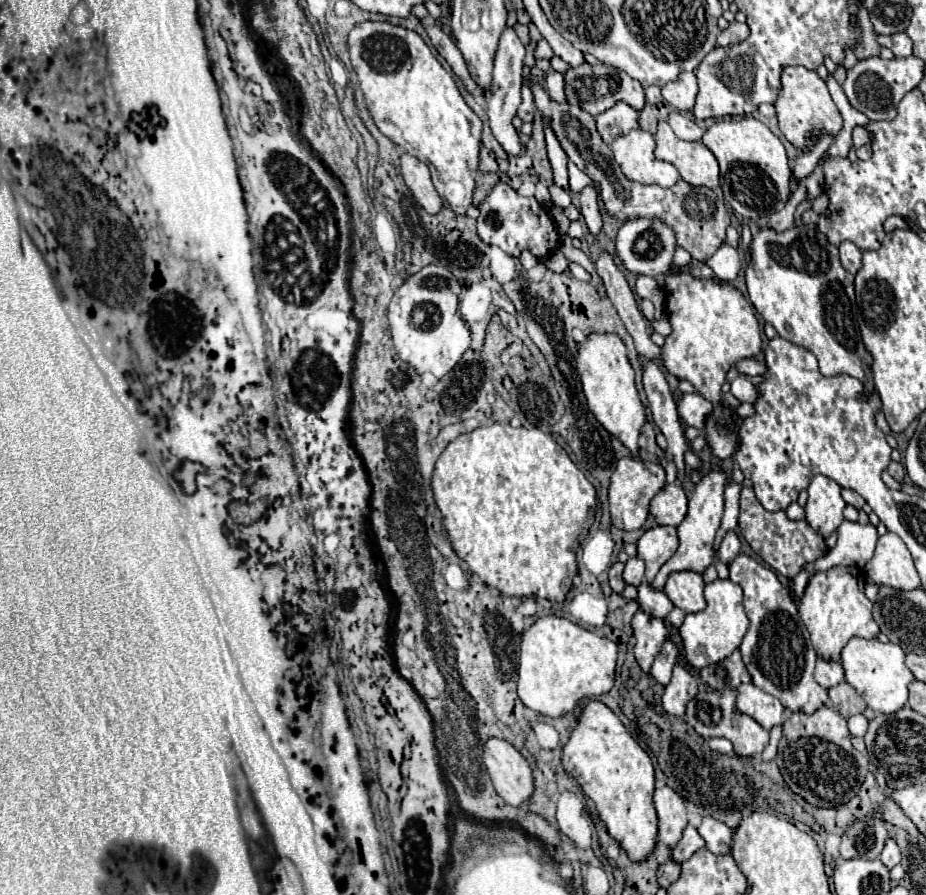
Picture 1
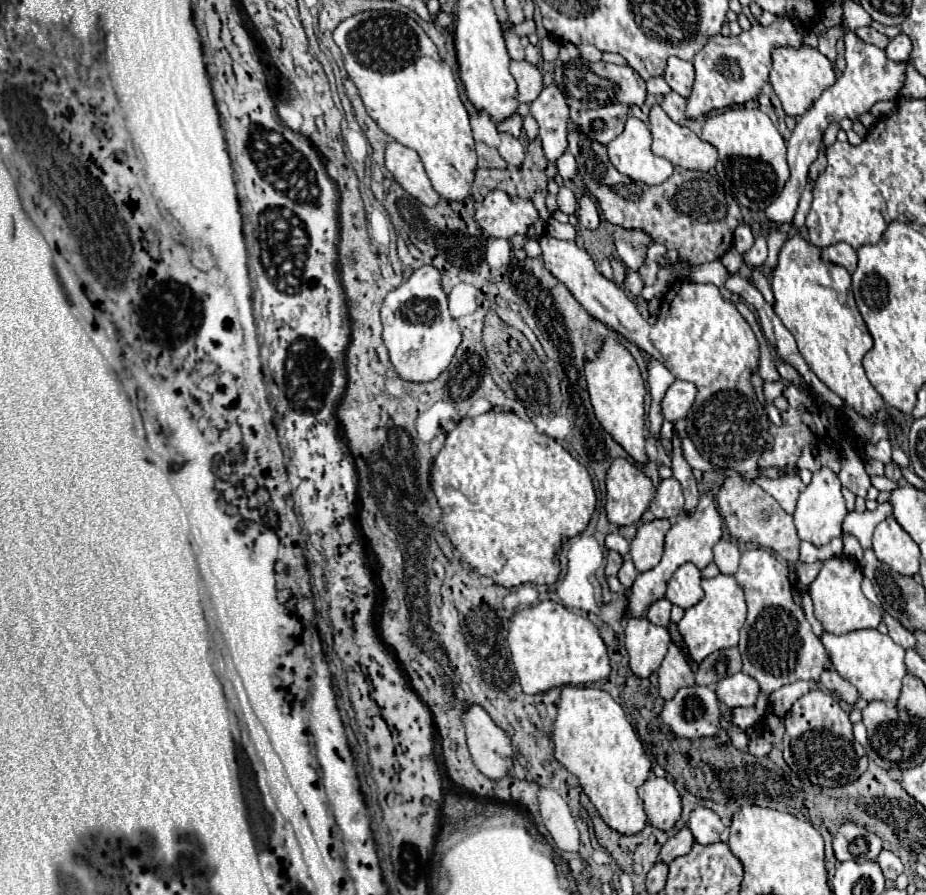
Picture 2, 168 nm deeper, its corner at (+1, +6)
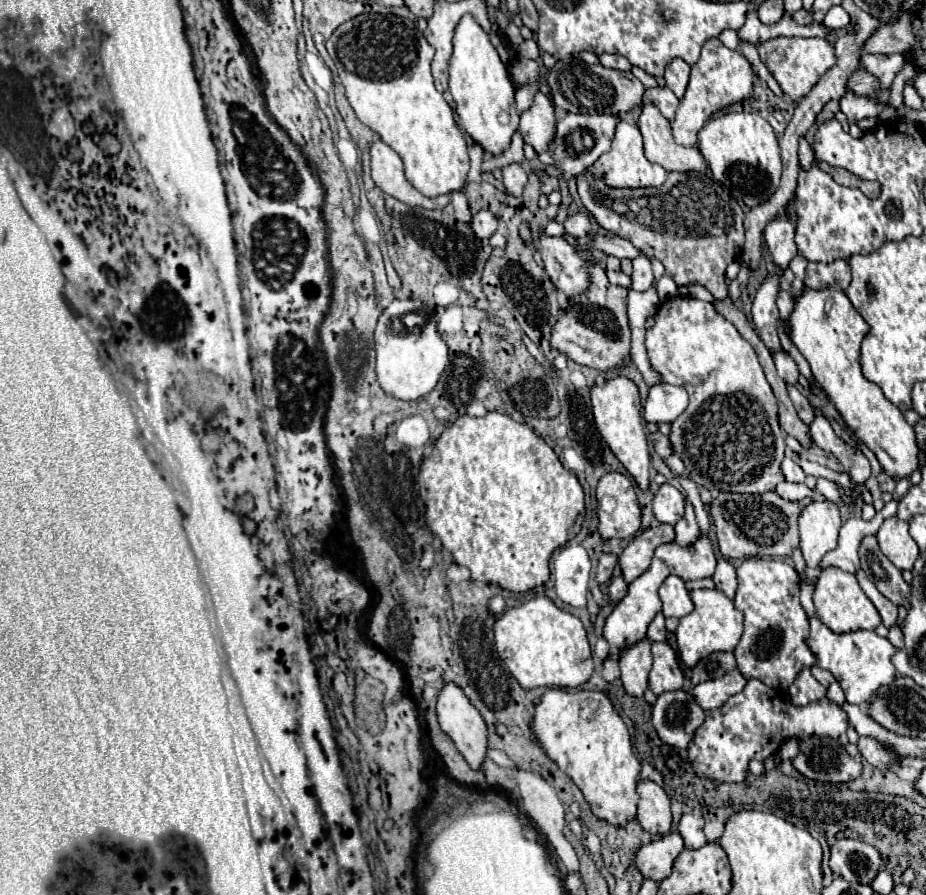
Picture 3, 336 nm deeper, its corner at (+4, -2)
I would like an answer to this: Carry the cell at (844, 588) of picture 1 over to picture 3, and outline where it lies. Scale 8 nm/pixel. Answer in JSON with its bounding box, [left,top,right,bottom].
[812,567,882,633]

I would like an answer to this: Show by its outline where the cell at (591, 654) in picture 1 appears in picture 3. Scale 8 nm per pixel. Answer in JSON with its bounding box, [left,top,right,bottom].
[494,595,594,689]

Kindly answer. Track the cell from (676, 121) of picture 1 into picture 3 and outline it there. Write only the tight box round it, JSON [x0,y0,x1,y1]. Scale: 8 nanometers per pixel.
[646,87,680,121]

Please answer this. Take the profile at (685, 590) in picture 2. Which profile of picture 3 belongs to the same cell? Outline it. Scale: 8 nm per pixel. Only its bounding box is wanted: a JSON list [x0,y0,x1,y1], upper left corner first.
[658,575,694,617]

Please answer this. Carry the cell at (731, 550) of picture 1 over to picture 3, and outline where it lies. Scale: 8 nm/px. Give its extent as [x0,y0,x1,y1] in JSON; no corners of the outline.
[714,559,736,599]

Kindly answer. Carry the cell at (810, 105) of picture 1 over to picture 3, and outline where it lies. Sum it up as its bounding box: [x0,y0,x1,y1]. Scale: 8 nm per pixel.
[756,37,836,101]

